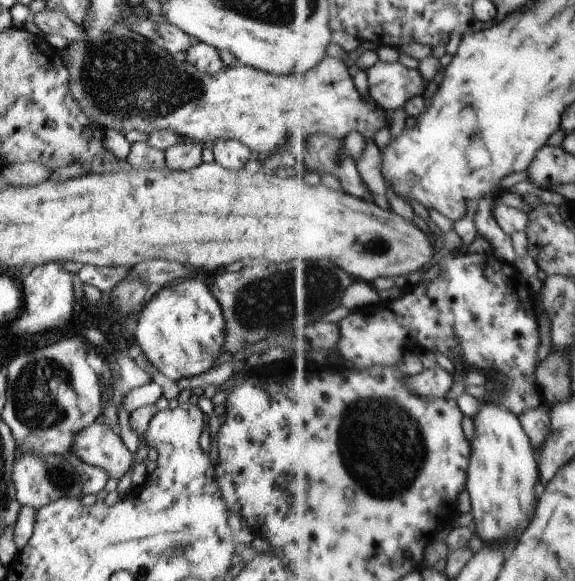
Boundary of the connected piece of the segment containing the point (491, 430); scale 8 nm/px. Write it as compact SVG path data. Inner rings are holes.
M484 401L474 423L476 441L472 441L472 467L467 489L472 499L471 512L477 525L476 532L486 545L490 545L516 537L518 529L536 517L538 485L542 475L531 435L522 427L520 416L507 407Z

